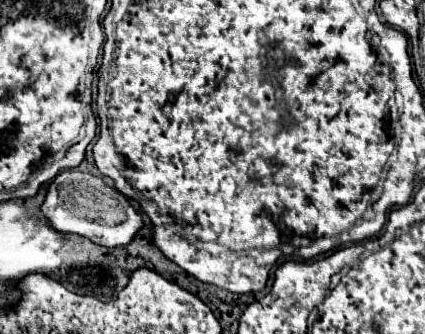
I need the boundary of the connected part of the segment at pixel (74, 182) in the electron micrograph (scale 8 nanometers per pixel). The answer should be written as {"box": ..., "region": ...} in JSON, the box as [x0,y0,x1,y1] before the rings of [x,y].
{"box":[41,171,143,247],"region":[[[63,171],[59,173],[47,193],[47,199],[41,207],[49,223],[63,233],[75,233],[91,239],[103,247],[123,247],[133,241],[137,231],[143,227],[143,217],[129,203],[129,199],[119,193],[115,187],[105,183],[101,177],[81,171]]]}

